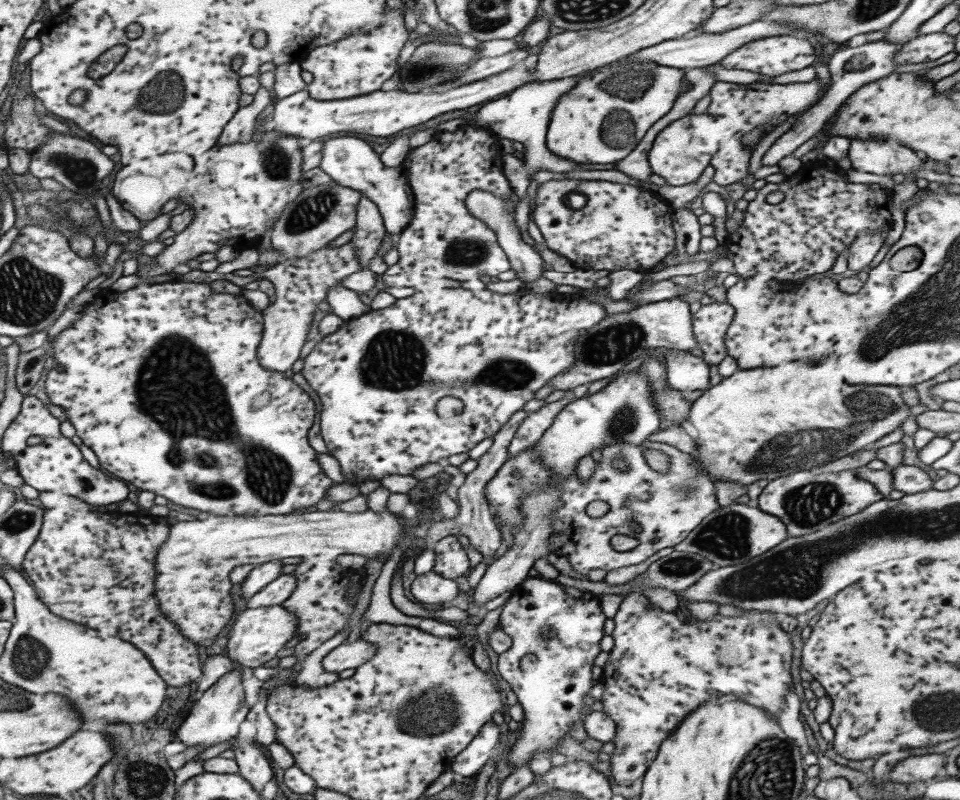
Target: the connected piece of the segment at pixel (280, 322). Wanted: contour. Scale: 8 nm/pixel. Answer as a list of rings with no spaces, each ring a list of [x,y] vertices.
[[[343,243],[336,247],[321,247],[318,251],[301,258],[284,259],[283,262],[275,263],[273,267],[263,271],[261,278],[271,282],[275,299],[267,305],[267,308],[262,310],[263,328],[257,351],[255,351],[255,358],[257,358],[259,367],[263,370],[278,373],[291,369],[292,364],[299,359],[299,352],[305,344],[315,306],[321,300],[326,300],[328,288],[339,285],[346,276],[361,269],[362,266],[360,260],[356,257],[354,246],[351,243]]]

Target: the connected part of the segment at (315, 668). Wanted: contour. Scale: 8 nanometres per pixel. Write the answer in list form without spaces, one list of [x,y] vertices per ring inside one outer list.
[[[346,626],[339,634],[336,633],[333,637],[329,637],[323,644],[302,658],[300,671],[294,678],[293,685],[301,688],[317,688],[335,682],[338,679],[337,673],[325,672],[321,668],[320,662],[325,654],[332,648],[339,646],[343,642],[343,638],[349,634],[349,628]]]

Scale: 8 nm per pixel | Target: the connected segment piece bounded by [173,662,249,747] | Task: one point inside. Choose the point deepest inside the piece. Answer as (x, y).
(215, 716)

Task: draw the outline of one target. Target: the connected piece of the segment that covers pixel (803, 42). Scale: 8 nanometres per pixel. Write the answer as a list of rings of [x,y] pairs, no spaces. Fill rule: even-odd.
[[[787,35],[770,36],[746,42],[721,58],[718,63],[721,68],[727,68],[727,70],[731,70],[731,68],[733,70],[749,70],[749,72],[758,72],[763,76],[772,77],[785,74],[785,72],[807,68],[807,66],[811,66],[814,63],[814,59],[813,46],[806,39]]]

